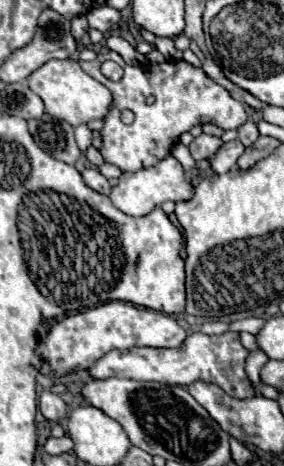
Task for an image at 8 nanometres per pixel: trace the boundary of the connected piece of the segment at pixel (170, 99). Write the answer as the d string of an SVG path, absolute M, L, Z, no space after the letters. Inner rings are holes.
M108 51L98 55L94 61L80 61L80 65L90 77L106 85L114 95L114 107L104 119L104 129L100 131L104 141L100 153L108 163L120 167L122 171L140 171L156 165L156 161L162 161L170 155L170 149L178 143L180 135L190 131L194 125L214 123L228 131L238 129L248 119L244 103L232 99L232 95L222 85L212 81L202 67L194 67L184 59L158 63L152 71L148 67L126 65L118 53ZM106 59L114 59L124 69L124 77L118 83L100 73L100 63ZM124 109L134 111L136 119L132 125L124 125L120 121L120 113Z

